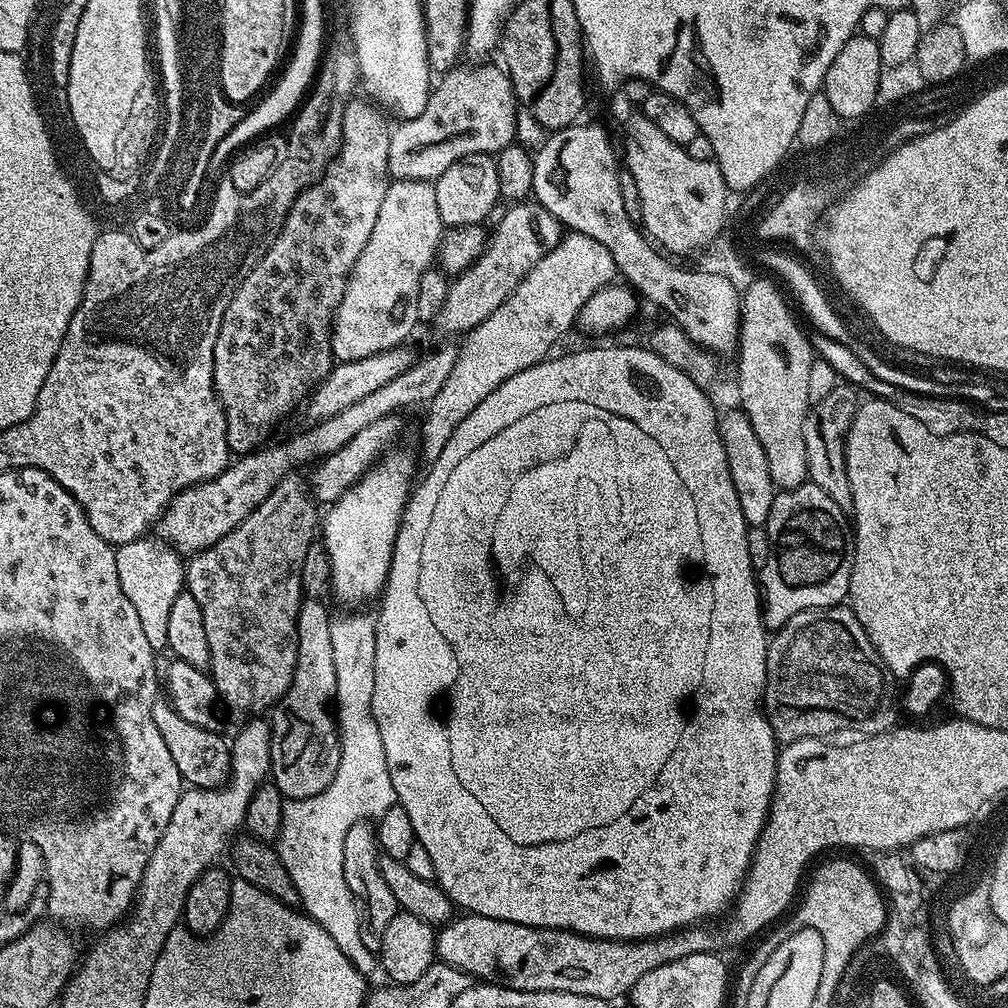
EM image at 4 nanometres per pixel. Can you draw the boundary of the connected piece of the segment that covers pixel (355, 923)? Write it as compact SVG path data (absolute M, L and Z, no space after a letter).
M352 610L349 616L336 616L330 626L330 646L334 646L334 678L336 679L336 698L334 701L334 715L336 717L336 730L340 737L340 761L338 762L338 770L334 774L334 782L330 782L330 786L326 786L326 790L322 790L322 794L314 794L310 798L302 798L301 800L285 799L284 809L282 810L282 826L278 837L278 851L282 858L282 866L286 866L286 874L290 874L290 882L294 882L294 890L298 890L298 898L300 899L299 907L304 915L309 916L314 922L318 922L318 926L322 926L322 930L326 930L326 934L330 934L330 938L334 938L338 950L342 950L342 954L346 954L346 958L350 958L350 962L354 962L354 966L366 978L372 978L375 972L378 972L378 956L377 953L366 950L365 944L362 943L362 934L360 933L360 907L356 905L355 898L352 897L350 886L346 886L346 874L342 870L342 846L346 839L346 830L350 830L350 826L354 826L354 822L359 820L375 821L382 814L386 814L386 810L390 810L390 806L397 804L396 795L394 794L394 782L390 782L390 766L386 766L386 750L382 746L382 734L378 734L378 722L374 722L374 714L372 713L372 699L374 698L374 642L376 641L376 618L375 615L367 616L364 610Z

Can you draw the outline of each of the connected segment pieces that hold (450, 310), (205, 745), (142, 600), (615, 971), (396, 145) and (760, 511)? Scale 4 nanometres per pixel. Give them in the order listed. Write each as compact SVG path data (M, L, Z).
M516 202L508 206L504 217L497 222L496 229L487 237L483 254L465 272L459 273L449 283L448 293L438 310L434 327L440 332L445 332L448 338L452 338L455 332L467 334L482 322L486 322L486 318L490 318L490 314L494 314L494 310L498 310L498 306L502 306L502 302L506 302L506 298L510 298L510 294L518 286L518 282L522 278L526 278L526 274L530 274L532 267L546 253L557 248L561 239L562 225L537 202Z
M164 698L154 702L154 726L158 726L185 785L193 788L219 788L228 781L232 771L232 750L229 741L224 741L220 732L186 722L186 718L182 718L182 714L178 714L178 710L174 710L174 706Z
M141 538L134 542L126 542L116 548L118 562L118 582L122 582L122 594L130 598L138 618L142 622L142 630L150 642L153 652L160 654L167 649L166 638L170 605L174 598L186 588L186 564L181 553L170 544L159 539Z
M460 914L448 921L436 932L436 954L443 963L468 972L477 981L499 984L502 988L513 988L523 992L565 992L582 994L590 998L602 998L615 1002L619 996L627 997L634 982L650 970L658 970L666 962L686 958L695 952L715 949L716 936L708 926L689 926L681 931L650 940L598 940L594 936L583 936L568 932L564 928L535 928L518 922L506 922L498 918Z
M480 62L472 66L476 68L463 68L463 66L449 68L447 72L439 77L432 93L428 95L426 110L422 110L422 114L418 114L418 118L401 120L391 129L392 137L390 138L390 154L388 155L388 174L392 180L430 180L434 182L442 173L450 170L450 166L454 166L454 162L458 162L470 154L482 154L483 152L495 154L501 152L507 144L513 143L516 140L516 121L518 119L516 108L518 109L518 101L516 99L516 92L512 89L512 79L510 79L503 67L497 66L495 68L494 65L488 63L492 62Z
M743 410L728 412L719 417L720 437L726 450L726 466L730 466L730 478L734 482L734 494L738 494L738 506L742 506L742 518L749 526L767 525L770 518L770 506L778 491L770 478L770 466L766 463L766 454L762 450L762 442L758 442L758 434L754 434L754 426L750 426L750 418Z

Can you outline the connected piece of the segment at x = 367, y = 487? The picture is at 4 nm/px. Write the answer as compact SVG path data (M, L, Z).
M400 451L385 452L358 483L334 501L325 516L323 513L322 540L324 536L324 552L332 571L332 592L342 603L352 604L348 606L364 606L367 600L375 601L388 580L394 542L414 488L412 475L416 472L417 457Z

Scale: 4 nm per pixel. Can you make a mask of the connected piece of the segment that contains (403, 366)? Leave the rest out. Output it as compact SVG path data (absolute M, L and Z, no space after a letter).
M402 343L390 350L370 354L370 358L341 360L333 363L328 377L320 381L307 397L309 421L315 422L330 418L339 411L346 410L346 406L354 406L354 402L366 398L372 391L387 386L393 378L398 378L398 374L406 374L406 370L410 370L410 366L418 359L417 353L412 353L408 347L407 343Z

